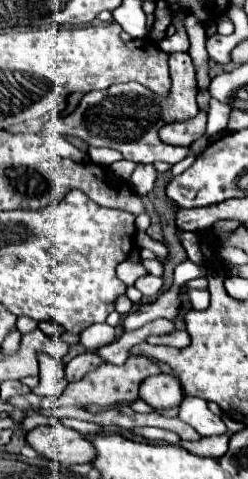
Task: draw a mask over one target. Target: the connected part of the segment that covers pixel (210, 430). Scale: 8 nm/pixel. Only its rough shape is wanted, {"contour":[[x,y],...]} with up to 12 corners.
{"contour":[[184,398],[178,418],[200,436],[228,432],[206,400]]}

